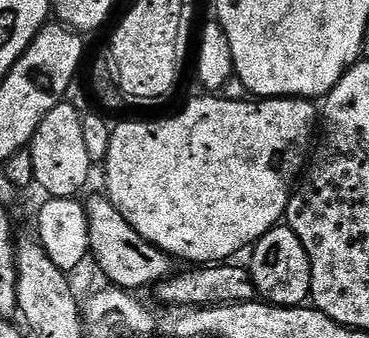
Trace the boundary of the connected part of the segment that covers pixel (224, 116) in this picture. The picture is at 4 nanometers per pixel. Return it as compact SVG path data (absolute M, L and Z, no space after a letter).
M200 95L196 97L177 117L168 117L165 121L124 121L112 130L110 151L102 163L104 169L104 185L106 196L112 205L120 212L122 219L142 235L144 241L149 241L169 257L190 262L193 266L215 266L227 262L235 253L247 250L264 238L266 234L285 220L288 211L288 201L292 198L294 186L305 168L314 145L314 134L318 129L318 109L311 100L293 99L291 97L274 97L271 99L247 99L248 101L227 101L224 95Z

